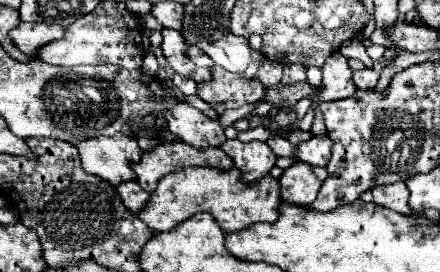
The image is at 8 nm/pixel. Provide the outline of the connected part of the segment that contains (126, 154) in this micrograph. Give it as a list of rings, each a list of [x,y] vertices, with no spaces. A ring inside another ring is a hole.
[[[125,134],[83,140],[83,144],[77,144],[77,150],[83,170],[93,172],[95,176],[107,180],[111,186],[135,180],[135,172],[131,170],[131,166],[141,160],[143,154],[137,140]]]

